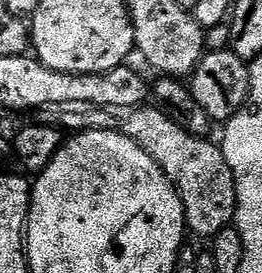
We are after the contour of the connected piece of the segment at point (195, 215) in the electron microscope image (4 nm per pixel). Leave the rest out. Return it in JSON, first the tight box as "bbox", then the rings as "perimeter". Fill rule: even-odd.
{"bbox":[35,101,237,241],"perimeter":[[[87,101],[68,103],[58,107],[46,107],[35,115],[38,124],[56,127],[65,133],[82,131],[118,131],[123,137],[131,137],[163,169],[163,173],[177,190],[179,201],[185,210],[185,225],[190,232],[202,235],[205,241],[230,226],[237,218],[237,194],[231,165],[216,142],[187,133],[170,115],[161,112],[156,105],[140,107],[104,107]]]}

